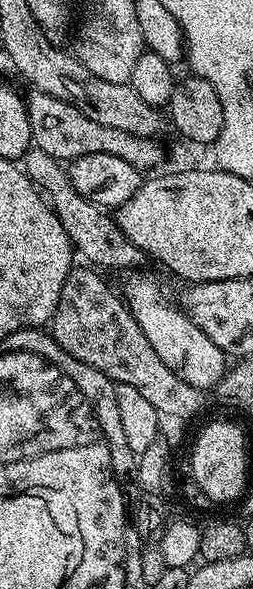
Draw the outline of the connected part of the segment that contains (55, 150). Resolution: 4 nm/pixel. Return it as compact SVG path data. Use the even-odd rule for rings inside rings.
M31 92L25 98L28 119L30 120L30 140L40 151L48 151L56 160L69 163L80 159L80 155L117 155L132 167L149 171L154 169L166 153L162 150L161 140L152 137L137 137L128 131L119 131L117 127L104 127L104 123L96 123L88 119L84 111L72 107L72 103L64 103L47 93Z

